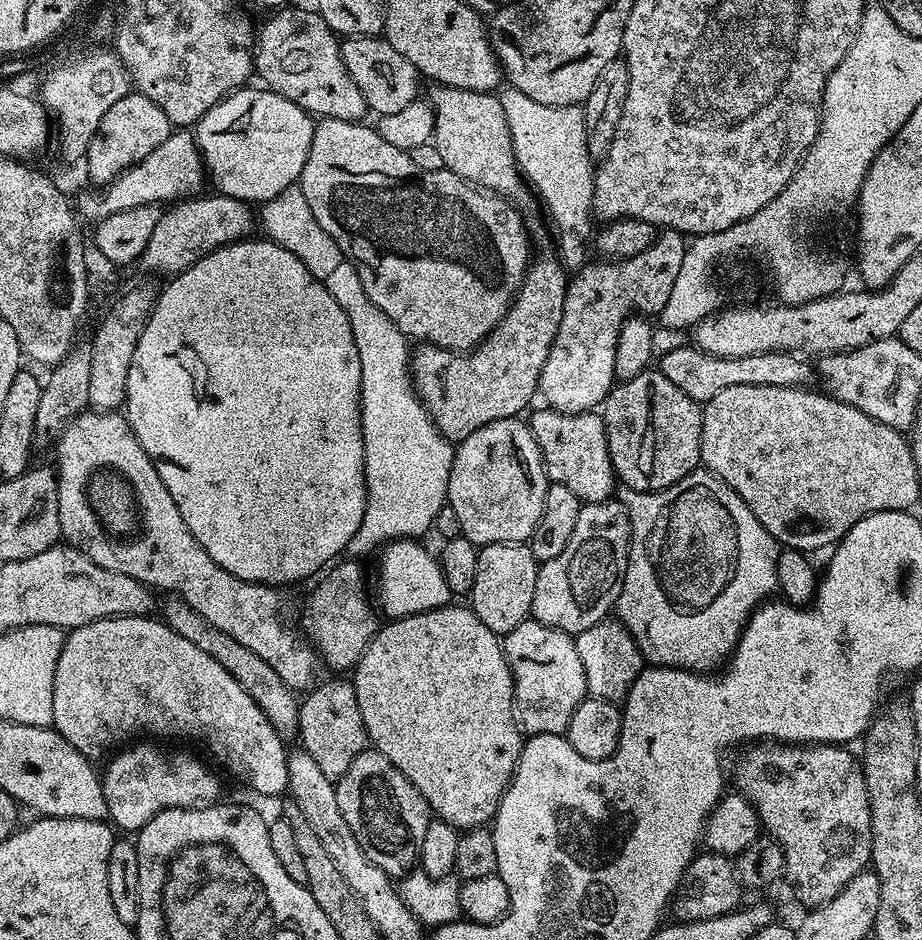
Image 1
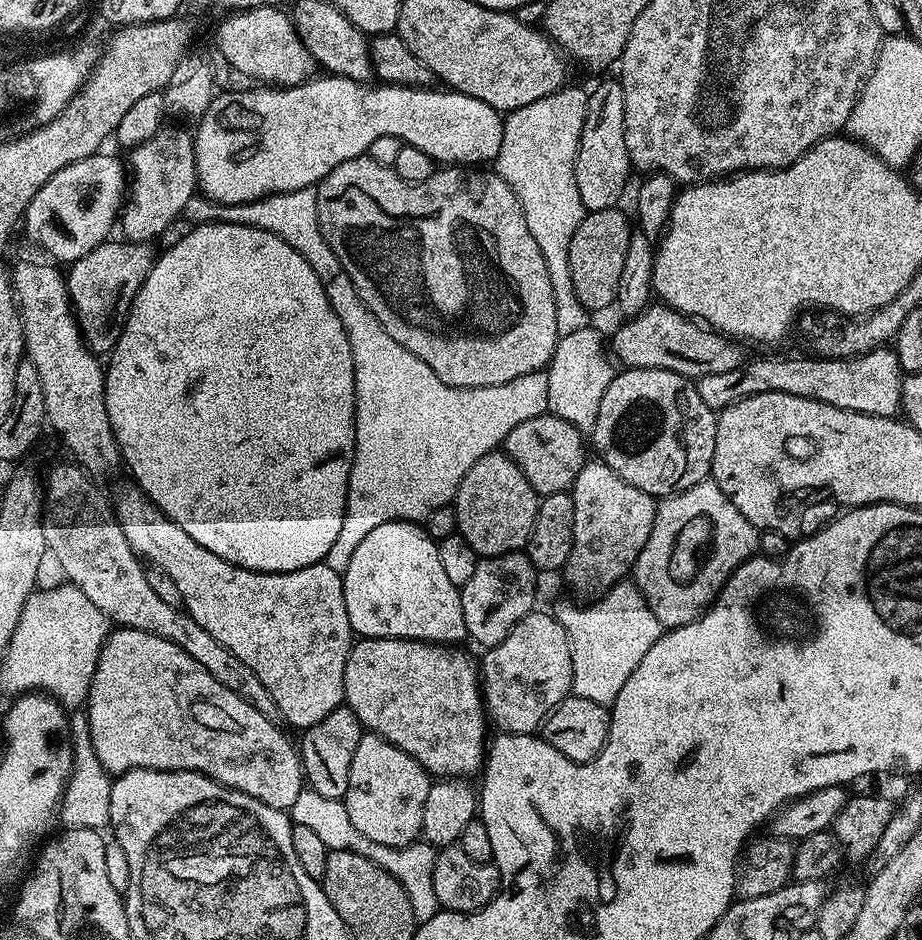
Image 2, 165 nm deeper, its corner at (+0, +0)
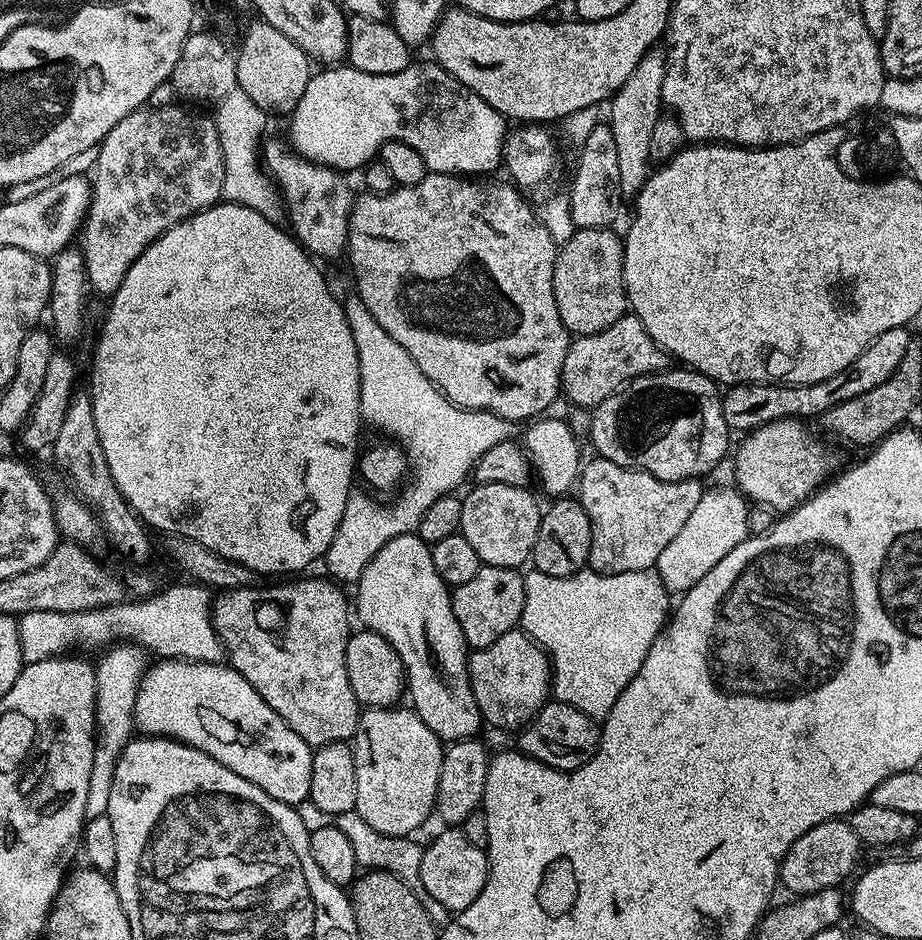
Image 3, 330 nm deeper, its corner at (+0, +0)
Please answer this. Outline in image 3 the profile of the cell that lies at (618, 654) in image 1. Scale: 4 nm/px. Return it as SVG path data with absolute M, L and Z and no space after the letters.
M652 568L609 576L591 570L581 570L573 576L551 576L535 570L529 573L524 576L524 605L519 627L548 653L552 662L551 695L566 702L566 706L574 706L574 710L582 710L582 714L593 720L603 721L614 702L618 702L618 694L622 694L638 670L642 670L642 662L646 662L654 638L664 629L670 615L670 593Z

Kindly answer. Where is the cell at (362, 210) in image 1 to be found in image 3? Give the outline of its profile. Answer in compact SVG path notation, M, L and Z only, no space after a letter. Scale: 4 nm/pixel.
M434 172L409 188L397 186L391 192L369 192L357 195L352 202L352 213L348 219L348 246L346 260L352 263L352 276L356 279L355 295L366 302L366 310L374 314L382 330L418 362L418 370L430 378L430 382L450 402L460 408L475 412L493 412L498 418L513 422L531 421L539 417L561 395L560 375L566 362L566 350L570 333L562 326L558 314L558 302L554 302L554 262L558 251L557 242L550 236L537 209L532 209L511 183L499 184L496 178L461 178Z

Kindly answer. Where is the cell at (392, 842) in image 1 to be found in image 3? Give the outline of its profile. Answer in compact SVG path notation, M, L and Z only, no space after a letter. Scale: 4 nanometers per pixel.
M411 707L364 708L356 727L354 743L354 774L358 782L358 798L355 812L374 830L387 836L411 837L433 815L438 794L438 774L442 774L442 758L445 745L440 737L418 718Z

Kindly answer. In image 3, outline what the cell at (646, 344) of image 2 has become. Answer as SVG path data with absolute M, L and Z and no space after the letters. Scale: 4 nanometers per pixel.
M625 314L618 318L618 322L606 326L606 330L593 336L577 336L569 343L560 375L560 387L563 395L568 395L577 404L577 409L592 410L619 392L628 381L663 372L669 367L668 363L668 353L656 345L650 334L646 334L646 326L642 326L639 318L634 314Z

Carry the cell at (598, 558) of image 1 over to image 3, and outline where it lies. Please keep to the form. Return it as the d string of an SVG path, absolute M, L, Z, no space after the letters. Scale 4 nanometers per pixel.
M592 458L580 469L578 499L592 523L587 567L594 572L622 574L646 570L670 546L686 518L706 491L699 479L666 482L638 468L623 468L603 458Z

